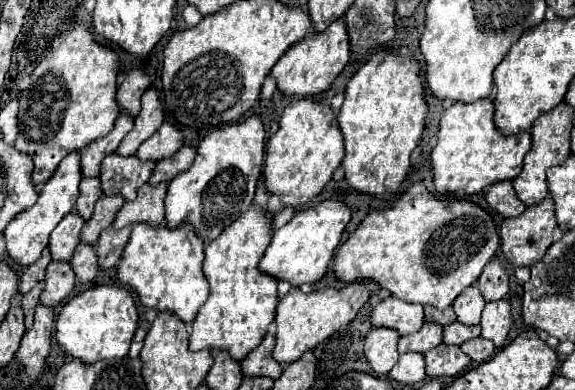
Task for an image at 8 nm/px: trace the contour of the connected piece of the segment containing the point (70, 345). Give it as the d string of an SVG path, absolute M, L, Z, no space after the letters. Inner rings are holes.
M98 285L92 289L86 289L84 293L72 297L60 311L56 319L56 341L64 349L64 353L72 355L74 359L80 359L84 365L104 361L104 359L122 359L128 355L134 331L138 327L138 311L134 305L134 297L130 291L118 287L118 285Z

